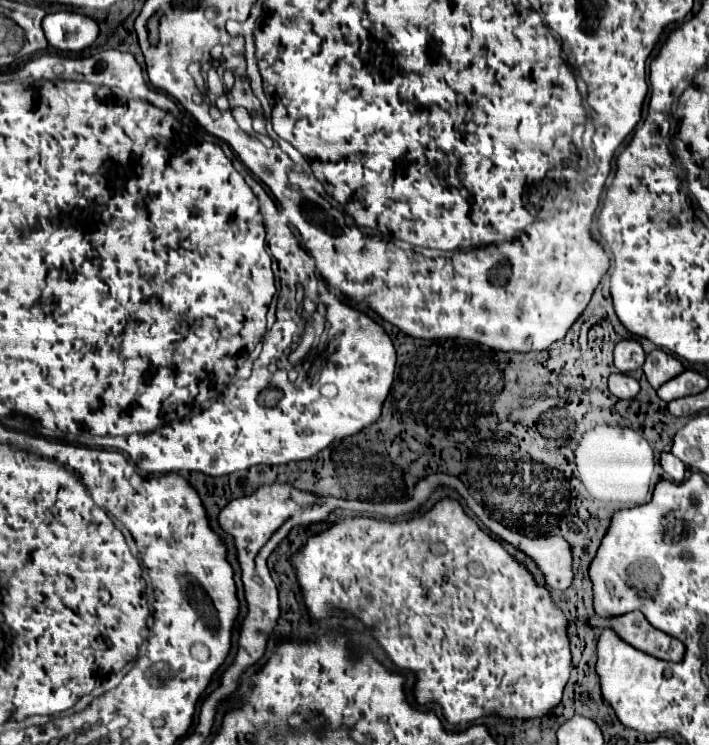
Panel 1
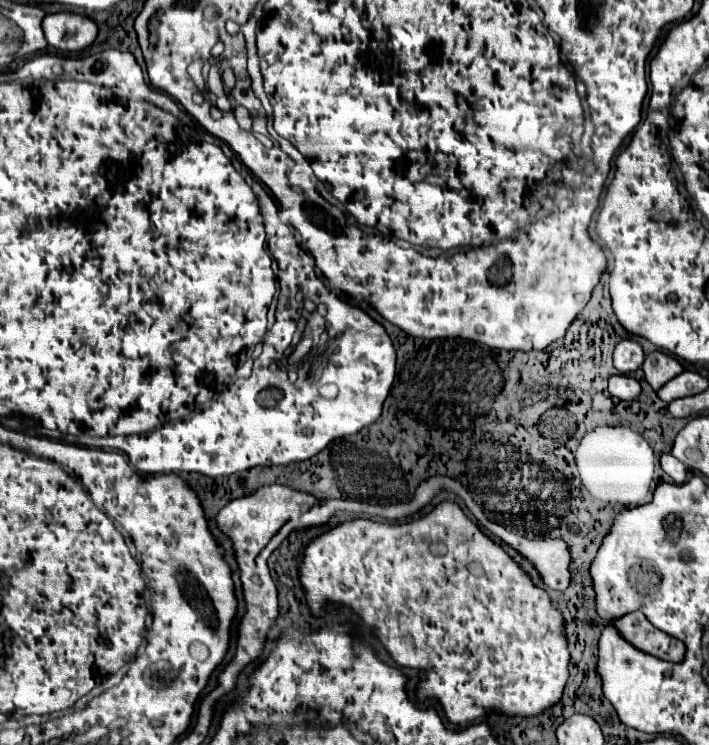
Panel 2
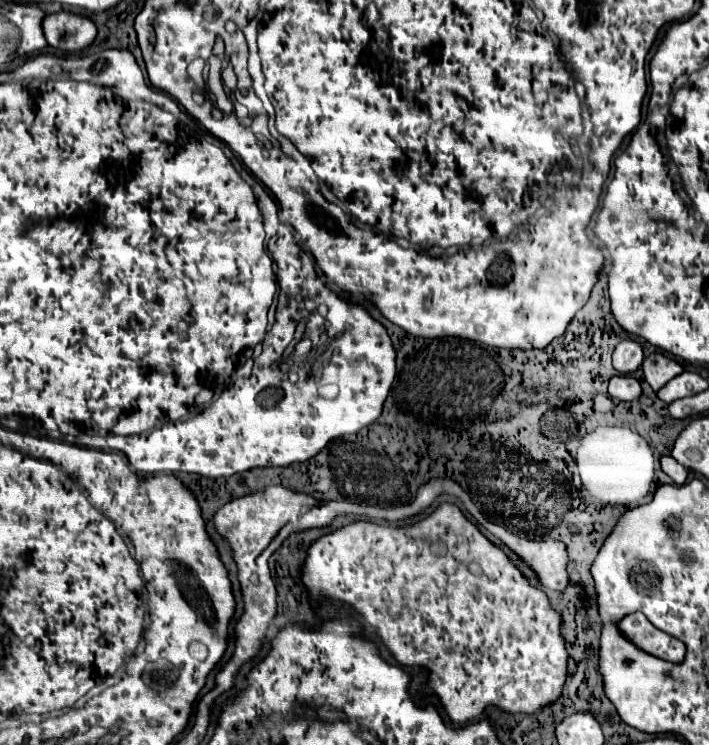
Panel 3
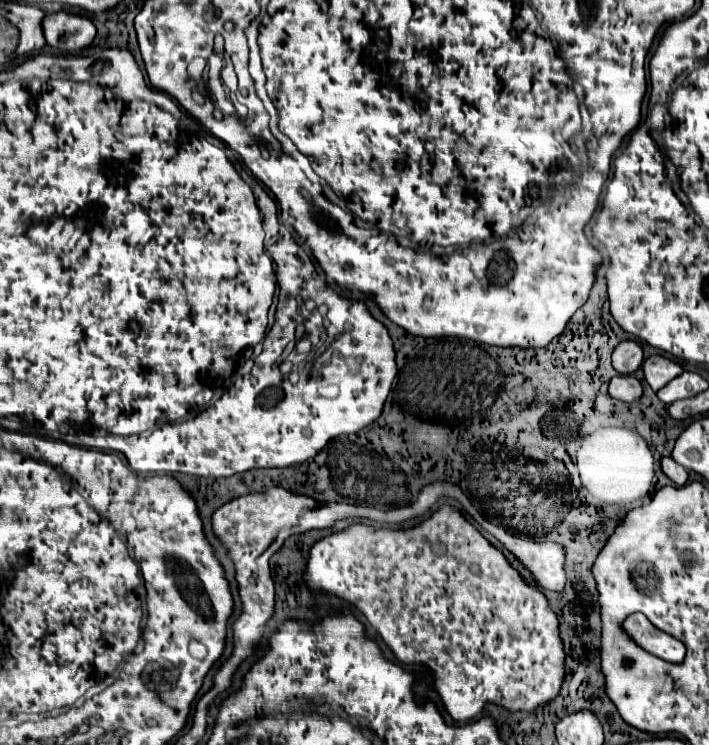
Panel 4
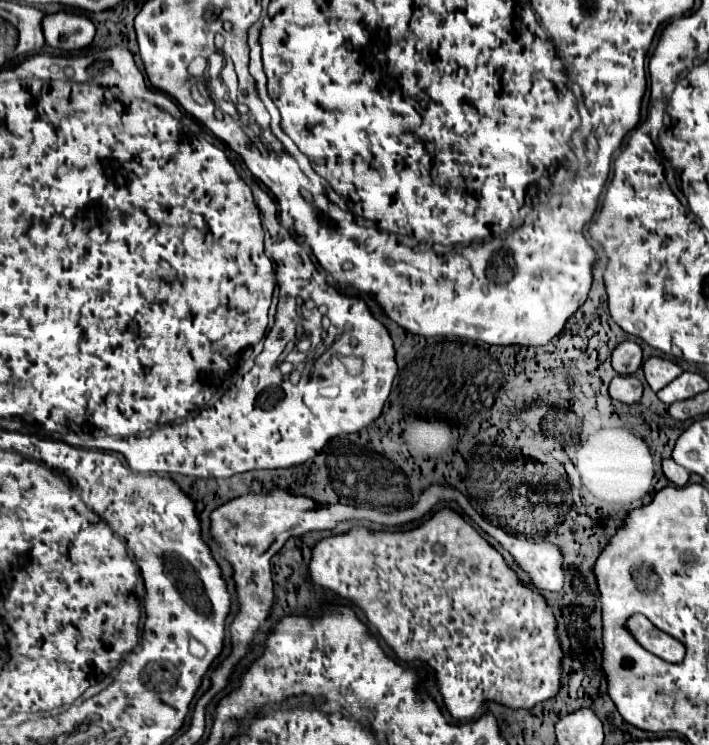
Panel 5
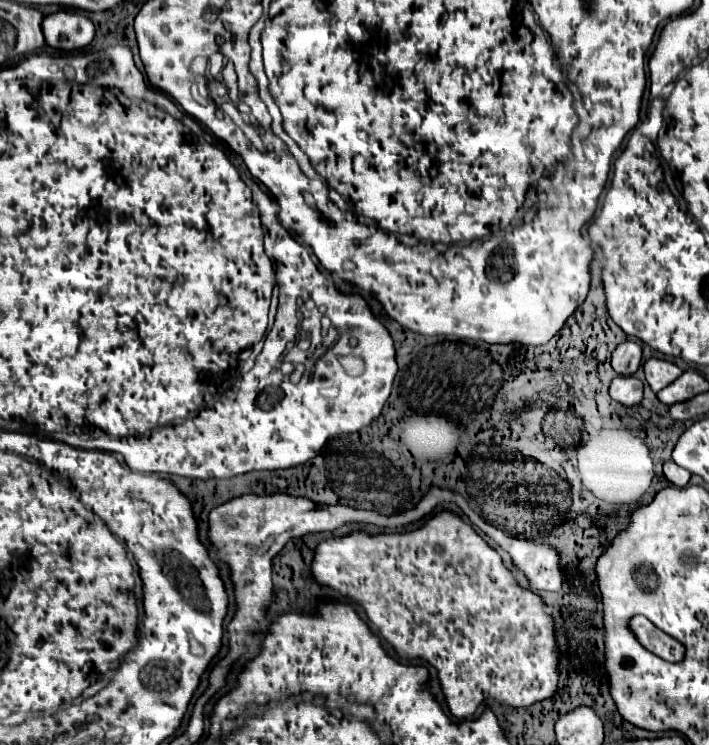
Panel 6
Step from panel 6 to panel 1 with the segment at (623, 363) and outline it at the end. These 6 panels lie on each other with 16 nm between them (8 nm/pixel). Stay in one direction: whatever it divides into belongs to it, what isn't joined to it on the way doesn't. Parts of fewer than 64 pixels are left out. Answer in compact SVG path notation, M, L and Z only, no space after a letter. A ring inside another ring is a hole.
M620 340L614 348L614 366L622 374L640 368L644 364L644 358L646 354L636 340Z

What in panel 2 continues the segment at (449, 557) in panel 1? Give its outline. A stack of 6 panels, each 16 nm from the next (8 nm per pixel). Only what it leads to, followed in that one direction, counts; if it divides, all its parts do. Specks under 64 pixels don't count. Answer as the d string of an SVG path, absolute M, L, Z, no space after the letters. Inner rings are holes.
M444 502L438 508L434 508L426 518L416 520L412 524L378 524L372 520L352 520L346 522L318 538L314 538L306 550L304 556L298 562L300 568L300 582L306 590L306 598L308 604L312 608L312 612L316 616L322 614L322 608L326 602L338 602L344 604L348 608L352 608L356 614L360 614L366 625L374 626L376 636L380 638L380 642L384 644L384 648L392 654L395 663L402 668L420 668L424 674L424 680L420 684L420 700L428 700L428 698L436 698L442 704L442 710L446 714L446 718L452 724L466 724L472 722L474 718L484 716L488 710L500 710L504 714L522 714L522 716L536 716L540 712L544 712L546 708L554 706L560 696L562 696L562 688L568 680L568 662L570 662L570 654L568 654L568 644L564 638L564 618L562 614L552 606L548 594L544 592L544 588L536 588L532 584L532 580L516 566L516 562L498 546L494 544L488 536L482 534L482 530L464 516L464 512L460 510L460 506ZM436 548L444 548L444 554L438 554Z

